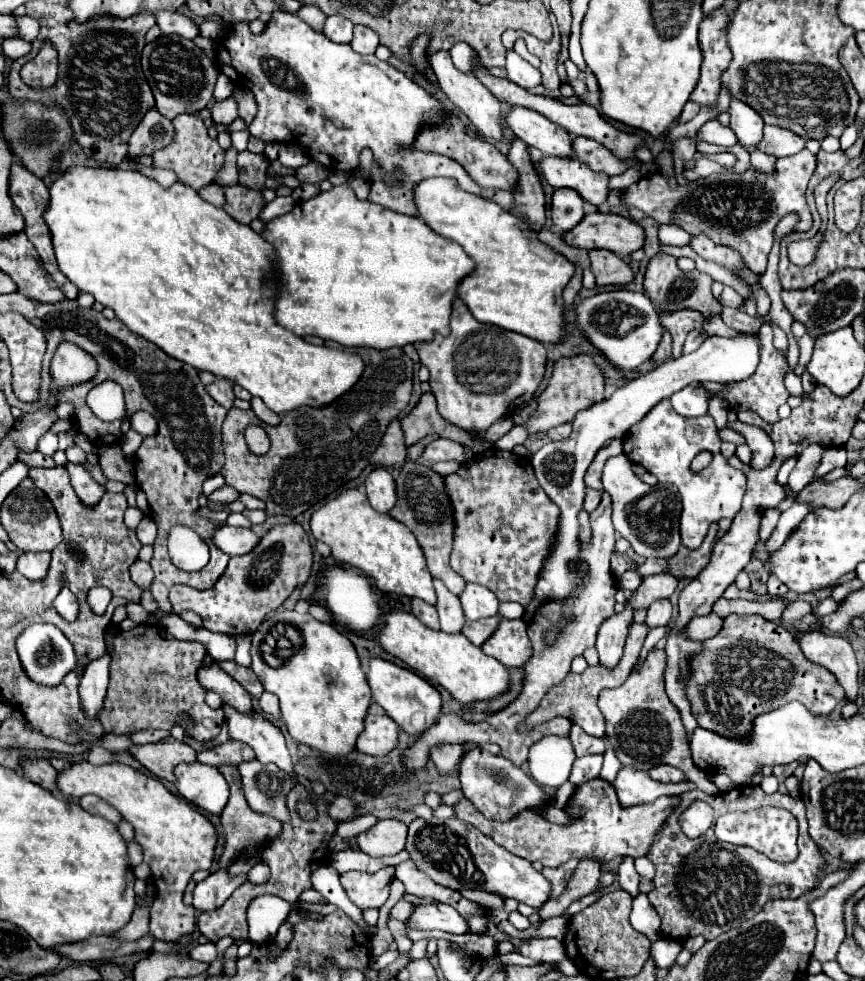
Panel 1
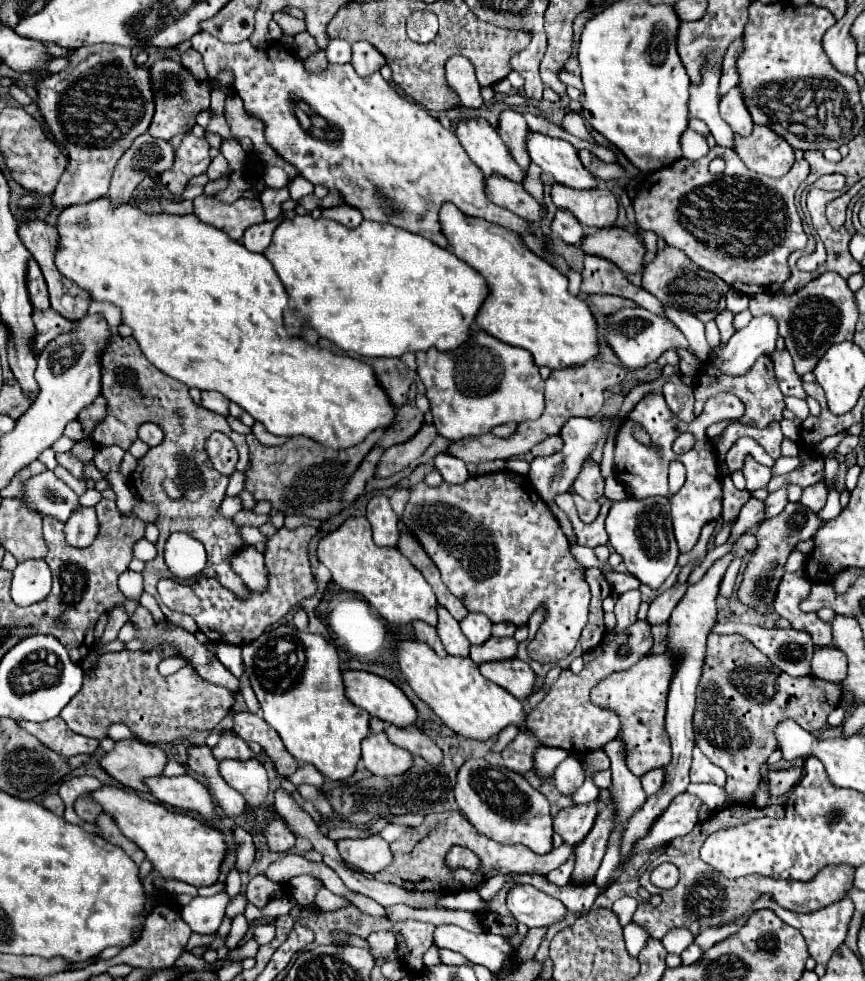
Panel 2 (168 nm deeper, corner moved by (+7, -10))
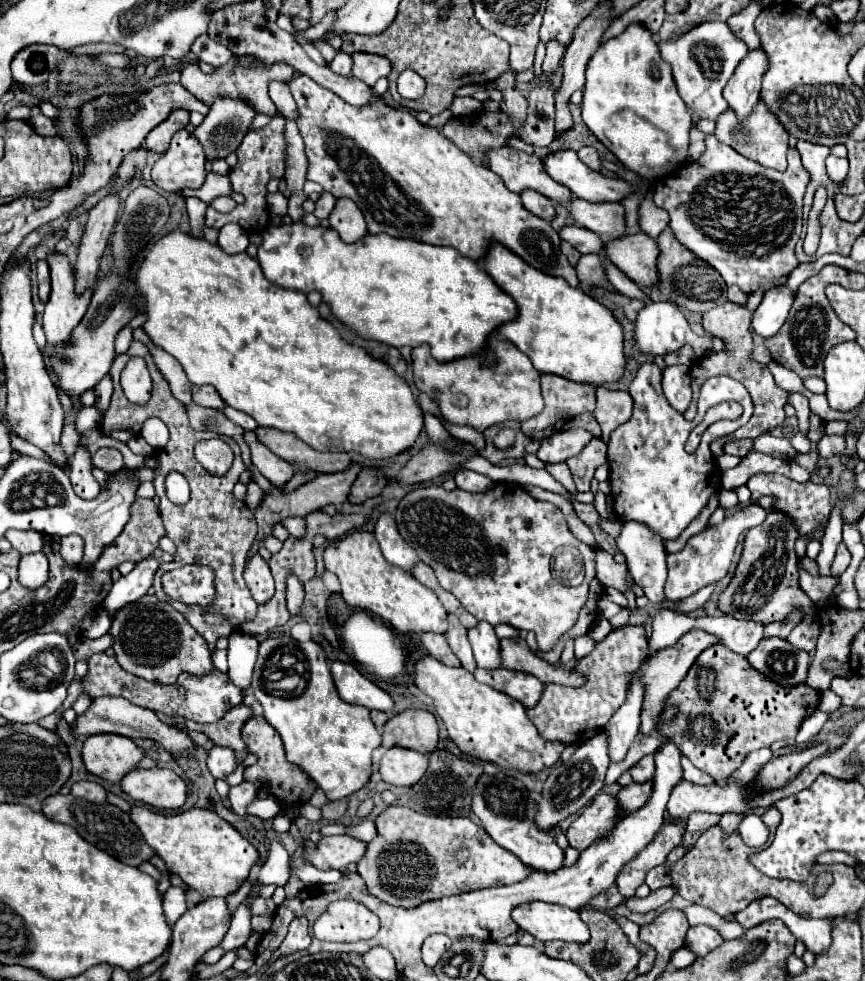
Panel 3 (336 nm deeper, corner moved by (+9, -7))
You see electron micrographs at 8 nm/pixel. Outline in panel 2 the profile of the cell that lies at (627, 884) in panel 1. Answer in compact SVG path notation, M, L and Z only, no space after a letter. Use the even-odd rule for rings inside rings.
M624 896L624 898L616 900L614 906L612 906L612 910L618 914L618 920L620 920L622 926L626 926L632 920L636 908L638 908L638 900L632 898L632 896Z

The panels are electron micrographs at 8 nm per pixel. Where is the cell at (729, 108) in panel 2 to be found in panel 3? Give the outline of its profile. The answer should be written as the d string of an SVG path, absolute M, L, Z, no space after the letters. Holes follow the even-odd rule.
M754 49L746 55L746 59L742 59L734 75L730 77L724 89L724 99L728 101L730 109L736 111L738 119L748 117L754 105L760 101L762 75L766 67L768 67L766 53L762 49Z

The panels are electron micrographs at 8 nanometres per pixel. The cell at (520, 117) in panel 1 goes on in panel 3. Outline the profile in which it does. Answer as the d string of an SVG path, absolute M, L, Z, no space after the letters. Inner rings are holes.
M574 151L548 155L544 159L544 167L554 181L566 185L578 199L586 199L590 203L620 203L634 193L628 181L610 179L592 171L580 159L576 159Z

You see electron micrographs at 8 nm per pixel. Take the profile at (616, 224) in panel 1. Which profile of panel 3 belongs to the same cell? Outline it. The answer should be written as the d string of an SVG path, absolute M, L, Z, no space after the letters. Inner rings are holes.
M624 235L606 243L604 247L610 261L624 271L640 287L658 287L658 267L656 259L660 255L658 243L644 235Z

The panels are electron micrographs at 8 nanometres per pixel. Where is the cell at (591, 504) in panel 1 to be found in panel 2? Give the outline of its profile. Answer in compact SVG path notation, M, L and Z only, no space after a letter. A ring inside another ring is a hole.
M574 494L574 504L576 504L576 510L578 510L578 516L584 522L592 522L598 516L598 510L600 510L598 502L586 502L584 498L580 498L578 494Z

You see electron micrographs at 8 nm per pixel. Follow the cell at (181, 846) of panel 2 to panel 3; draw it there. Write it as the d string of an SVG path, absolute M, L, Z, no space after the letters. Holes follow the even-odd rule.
M132 807L132 821L156 855L164 859L168 871L180 875L182 881L202 897L228 897L236 893L248 879L250 869L260 863L258 849L228 821L208 809L164 815L148 807Z

